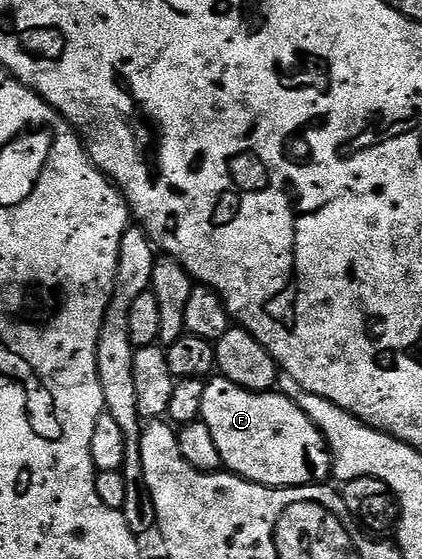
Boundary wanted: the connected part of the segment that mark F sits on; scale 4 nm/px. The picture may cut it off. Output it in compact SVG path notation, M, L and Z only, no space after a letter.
M214 375L206 381L204 407L200 418L212 431L212 439L220 451L223 466L235 477L242 477L257 485L267 485L270 489L293 489L296 485L313 485L331 480L330 448L321 431L288 399L277 391L253 393L226 377Z

